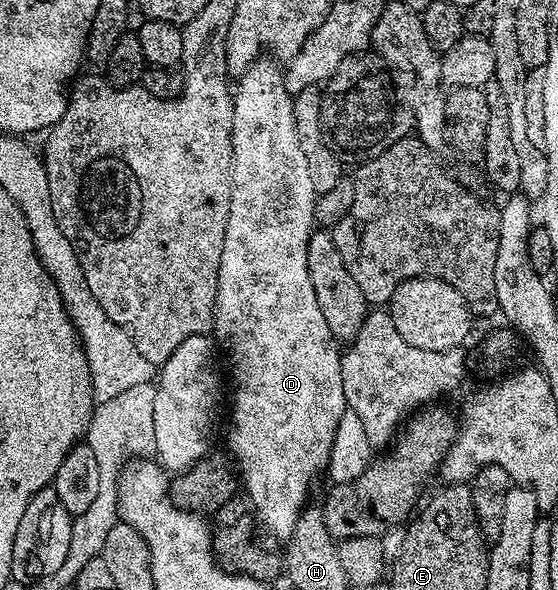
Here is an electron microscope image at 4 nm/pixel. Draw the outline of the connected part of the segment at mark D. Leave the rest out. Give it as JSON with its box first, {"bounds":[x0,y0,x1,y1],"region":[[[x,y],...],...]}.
{"bounds":[212,56,346,540],"region":[[[261,56],[239,75],[234,86],[234,128],[232,129],[232,191],[230,192],[230,216],[226,220],[226,236],[222,244],[222,260],[218,268],[218,288],[216,289],[216,309],[212,311],[212,329],[217,347],[224,349],[228,362],[232,365],[232,386],[236,391],[232,394],[232,427],[228,430],[227,453],[234,459],[242,490],[248,493],[252,501],[251,509],[255,517],[260,518],[272,529],[272,534],[280,540],[287,540],[294,532],[294,524],[308,498],[308,485],[315,480],[316,474],[323,475],[328,469],[330,452],[334,448],[334,432],[338,428],[338,420],[342,420],[346,409],[342,392],[341,351],[326,324],[326,316],[322,316],[322,308],[318,308],[318,299],[314,296],[314,286],[310,284],[310,272],[306,252],[308,240],[314,232],[316,220],[317,193],[310,180],[310,168],[306,164],[306,152],[298,144],[298,136],[294,128],[294,112],[292,111],[293,95],[284,86],[284,74],[281,67],[271,57]]]}

